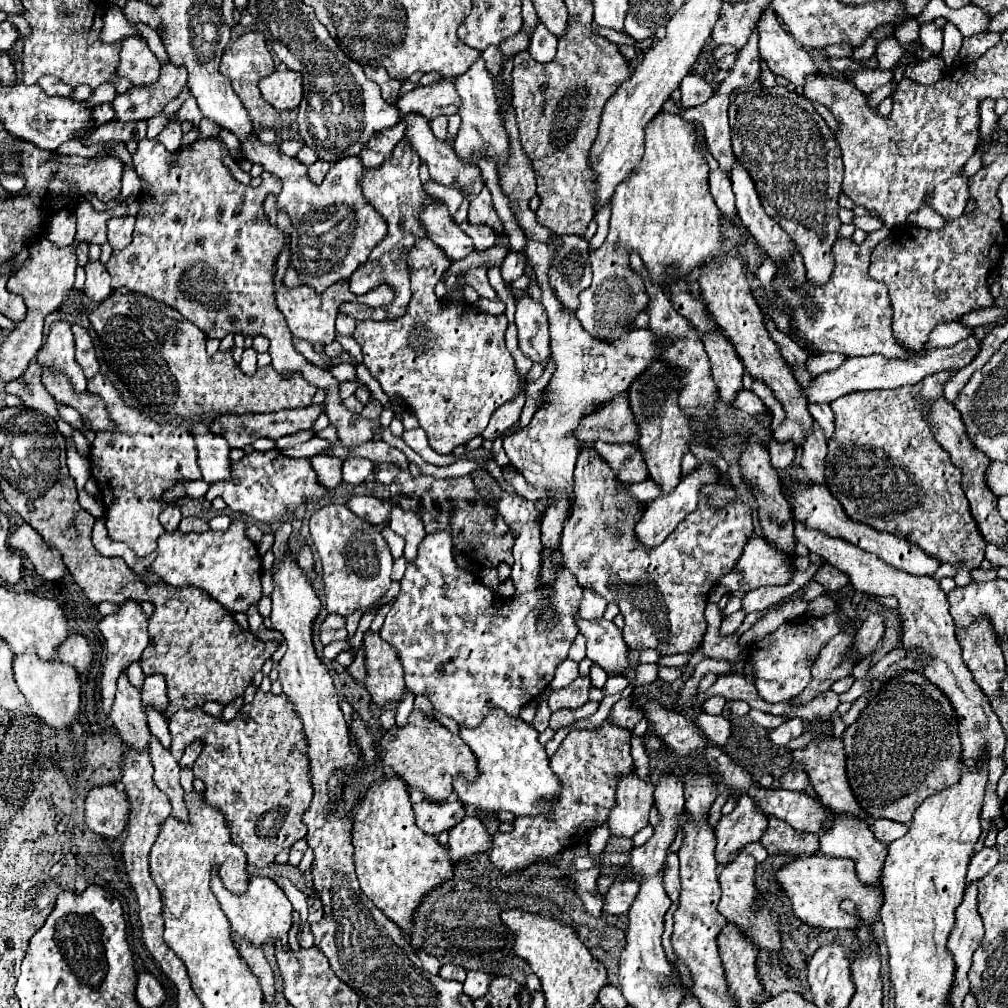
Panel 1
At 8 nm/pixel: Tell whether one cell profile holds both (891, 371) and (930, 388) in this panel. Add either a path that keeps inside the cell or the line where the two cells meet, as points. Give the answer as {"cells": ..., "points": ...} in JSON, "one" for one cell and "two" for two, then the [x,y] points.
{"cells":"two","points":[[871,390],[894,389],[900,386],[912,385],[925,379],[926,376],[951,370]]}

